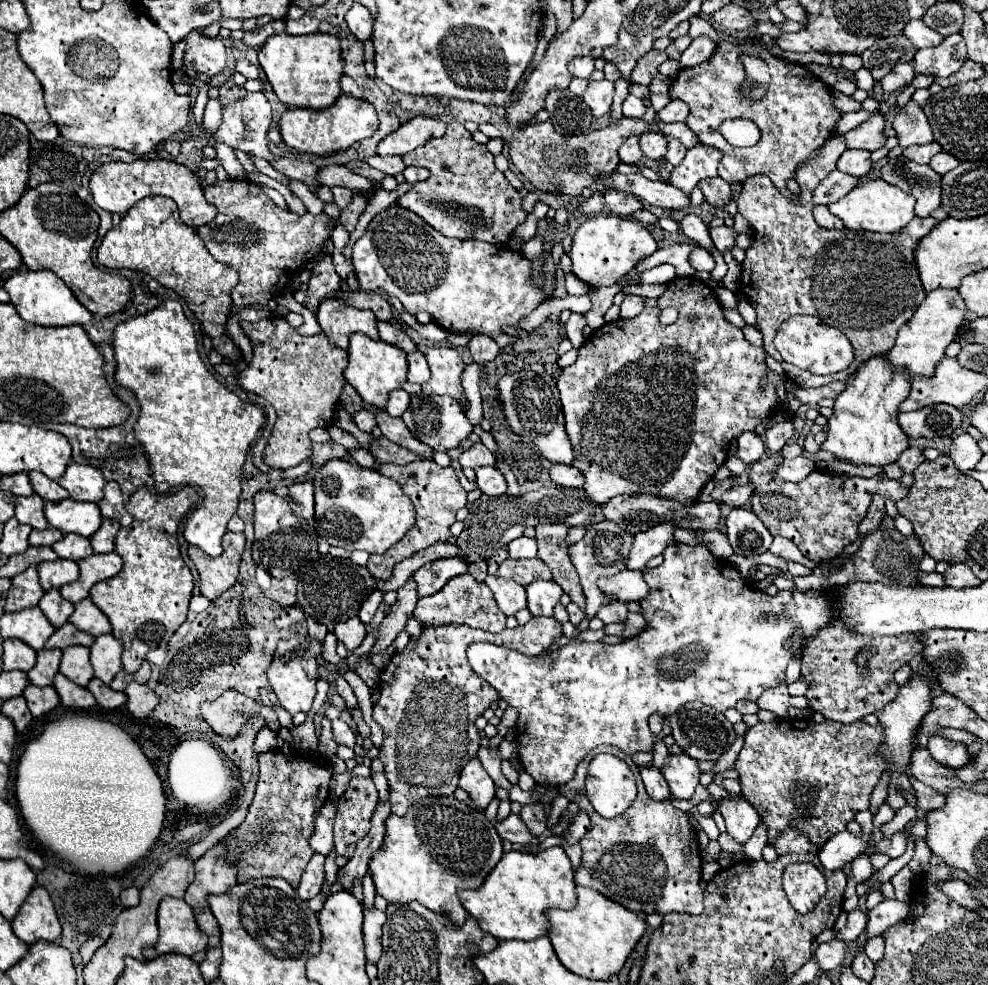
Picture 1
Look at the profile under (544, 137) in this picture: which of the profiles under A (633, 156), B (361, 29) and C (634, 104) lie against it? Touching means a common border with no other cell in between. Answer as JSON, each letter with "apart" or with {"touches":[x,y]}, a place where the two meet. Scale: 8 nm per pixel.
{"A":{"touches":[621,145]},"B":"apart","C":{"touches":[632,116]}}

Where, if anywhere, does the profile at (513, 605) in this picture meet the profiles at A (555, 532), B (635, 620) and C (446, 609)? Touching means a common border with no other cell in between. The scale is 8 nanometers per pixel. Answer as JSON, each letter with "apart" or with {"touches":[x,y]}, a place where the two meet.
{"A":"apart","B":"apart","C":{"touches":[495,599]}}

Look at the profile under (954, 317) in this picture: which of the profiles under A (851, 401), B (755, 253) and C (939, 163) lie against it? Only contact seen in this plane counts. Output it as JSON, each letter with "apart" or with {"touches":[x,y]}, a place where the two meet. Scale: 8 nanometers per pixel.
{"A":{"touches":[896,367]},"B":{"touches":[906,321]},"C":"apart"}

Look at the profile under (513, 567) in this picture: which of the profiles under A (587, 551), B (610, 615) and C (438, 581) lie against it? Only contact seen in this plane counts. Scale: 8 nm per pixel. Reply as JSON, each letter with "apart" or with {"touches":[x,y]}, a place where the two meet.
{"A":"apart","B":"apart","C":"apart"}

